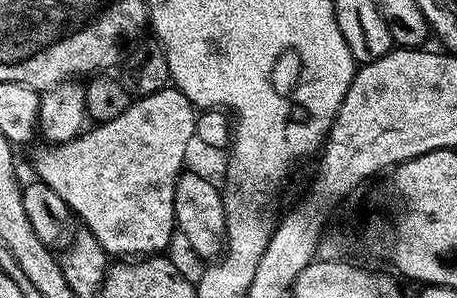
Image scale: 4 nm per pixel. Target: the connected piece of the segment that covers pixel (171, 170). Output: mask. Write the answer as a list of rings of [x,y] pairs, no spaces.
[[[175,86],[164,88],[155,94],[136,97],[129,103],[127,110],[123,110],[123,114],[119,114],[119,118],[111,118],[111,122],[103,122],[102,124],[94,123],[92,126],[86,127],[81,135],[76,136],[74,140],[45,146],[45,149],[33,160],[33,168],[37,171],[35,173],[36,179],[41,180],[47,186],[51,186],[51,190],[55,190],[55,194],[59,194],[59,198],[63,198],[63,202],[67,202],[69,211],[80,223],[81,220],[85,223],[82,225],[91,235],[99,238],[99,246],[103,246],[103,250],[109,253],[110,257],[144,258],[164,253],[169,247],[169,240],[175,233],[173,222],[175,218],[175,182],[186,167],[185,155],[189,152],[189,139],[192,141],[197,134],[198,115],[198,109],[194,108],[193,103]]]

